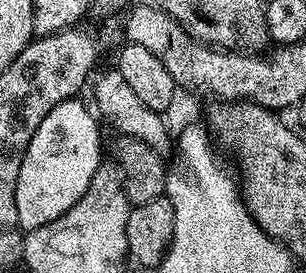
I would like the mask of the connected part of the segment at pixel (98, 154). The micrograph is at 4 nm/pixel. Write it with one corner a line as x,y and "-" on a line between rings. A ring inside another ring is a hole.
71,98
60,102
60,106
52,109
44,122
40,122
36,134
32,134
32,142
28,142
28,150
20,166
20,178
16,182
16,214
18,224
23,229
39,228
60,218
60,214
72,210
72,206
80,202
84,190
88,190
99,164
103,163
102,136
98,133
99,121
95,113
91,109
90,113
80,101
81,99

